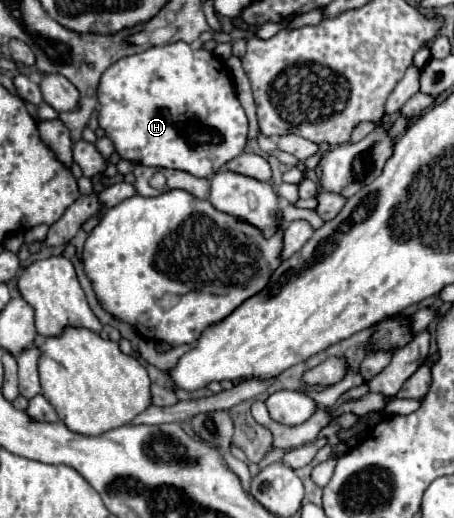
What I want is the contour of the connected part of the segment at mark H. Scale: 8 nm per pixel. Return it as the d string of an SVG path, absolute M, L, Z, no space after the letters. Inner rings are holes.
M185 42L151 46L149 50L117 60L99 82L99 126L113 140L121 158L153 168L173 168L197 178L211 178L229 160L243 154L247 144L247 116L237 98L231 72L205 48L193 50Z

